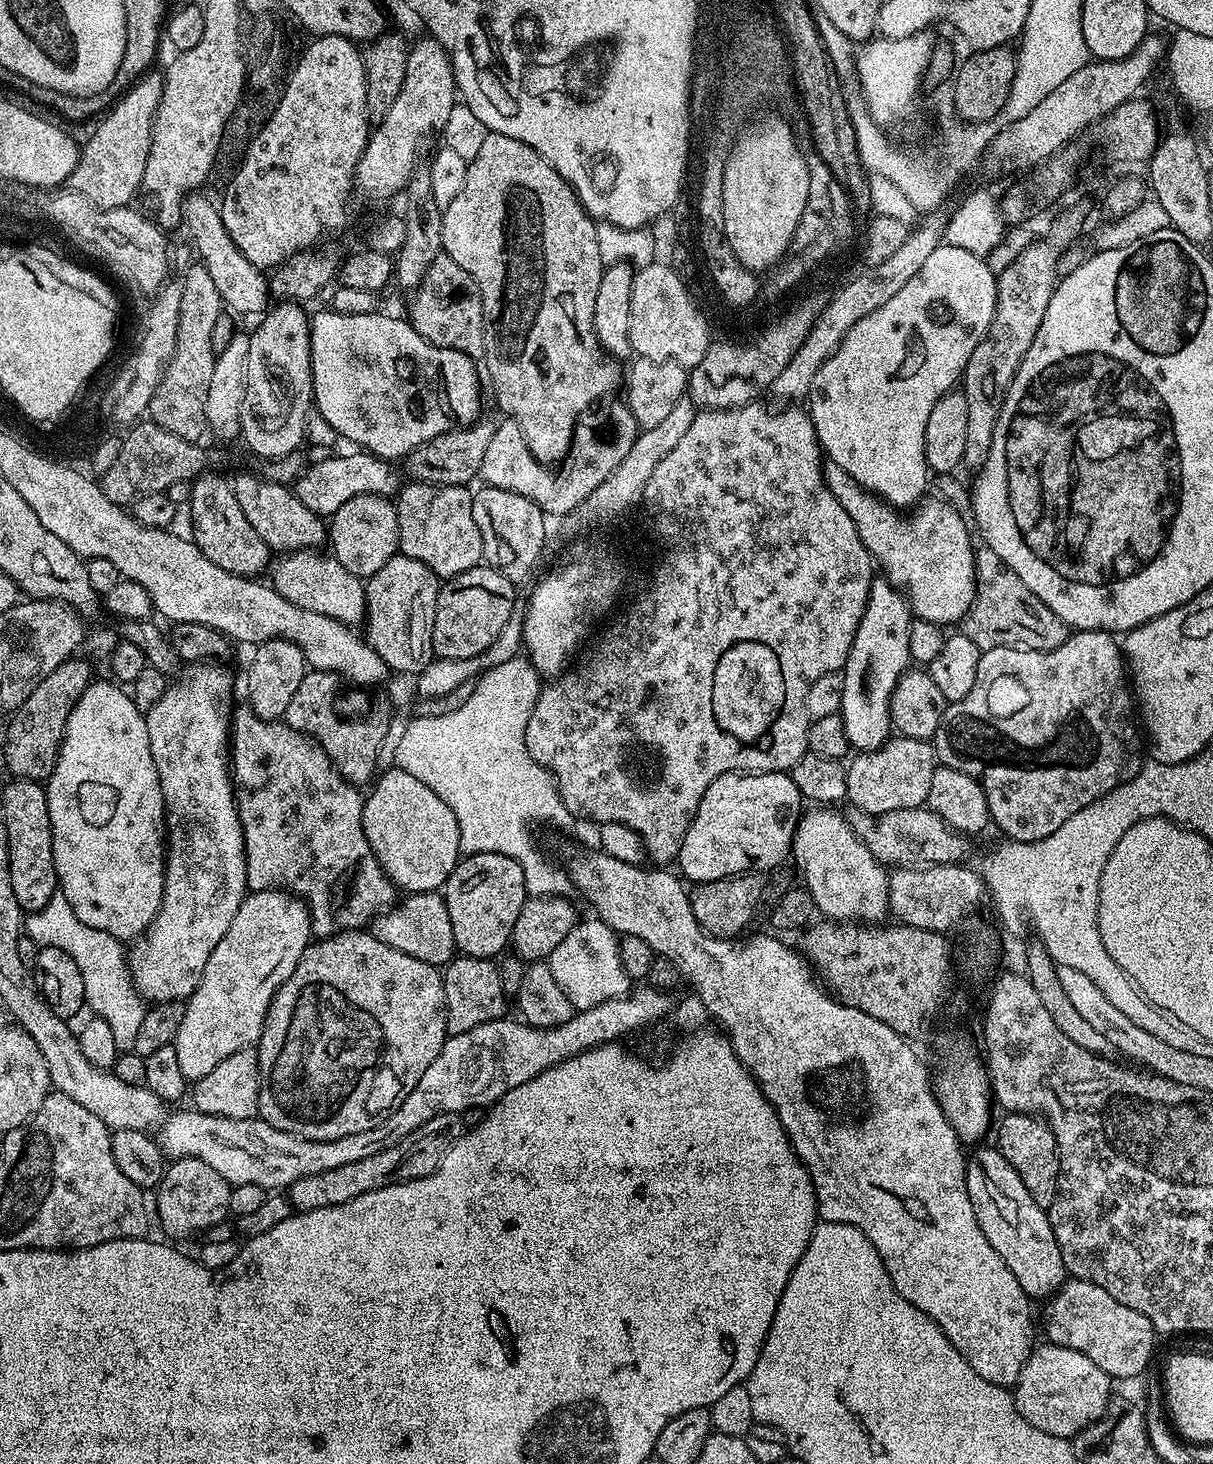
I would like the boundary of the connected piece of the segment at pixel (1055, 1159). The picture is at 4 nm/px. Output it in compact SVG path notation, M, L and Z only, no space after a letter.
M1009 1112L1003 1117L1005 1120L1001 1122L995 1129L997 1140L994 1140L995 1147L1006 1158L1006 1162L1010 1162L1010 1166L1014 1166L1014 1170L1018 1170L1018 1178L1022 1178L1022 1186L1026 1186L1026 1194L1030 1194L1030 1198L1034 1198L1034 1202L1038 1202L1038 1206L1042 1209L1049 1209L1054 1202L1056 1192L1058 1191L1058 1174L1060 1173L1060 1156L1056 1152L1056 1139L1050 1130L1050 1126L1039 1116L1032 1116L1028 1112Z

